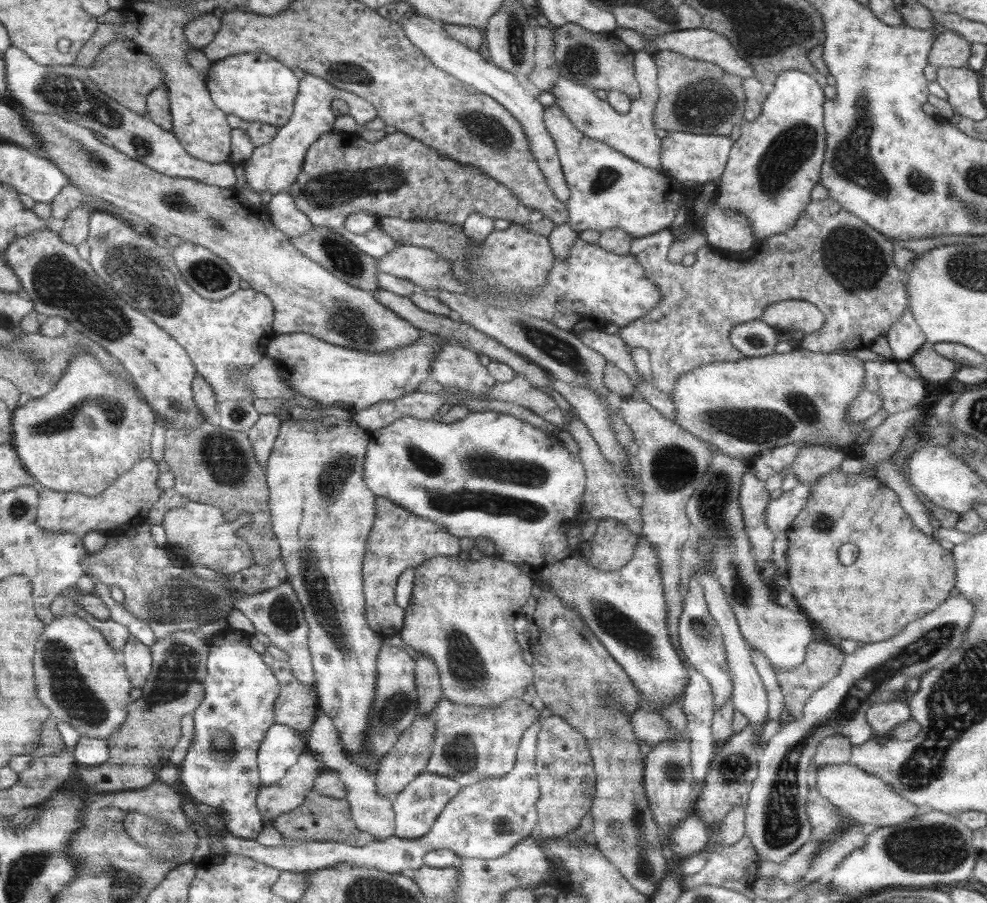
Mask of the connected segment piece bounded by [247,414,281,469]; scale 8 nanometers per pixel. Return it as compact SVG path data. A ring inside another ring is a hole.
M259 414L256 424L247 432L252 443L256 460L267 468L267 462L274 446L281 420L276 414Z

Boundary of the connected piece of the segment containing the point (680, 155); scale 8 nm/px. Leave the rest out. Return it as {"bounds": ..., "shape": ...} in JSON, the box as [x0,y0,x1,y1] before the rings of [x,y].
{"bounds":[660,131,733,187],"shape":[[[669,131],[661,139],[660,162],[663,172],[672,175],[687,187],[698,187],[722,176],[726,168],[733,140],[728,136],[706,133]]]}

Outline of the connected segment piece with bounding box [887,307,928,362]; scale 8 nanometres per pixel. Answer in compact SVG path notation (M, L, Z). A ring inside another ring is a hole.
M909 307L902 313L902 317L890 327L887 333L890 348L893 350L892 360L909 361L910 357L920 347L927 347L928 343L920 326L916 323Z

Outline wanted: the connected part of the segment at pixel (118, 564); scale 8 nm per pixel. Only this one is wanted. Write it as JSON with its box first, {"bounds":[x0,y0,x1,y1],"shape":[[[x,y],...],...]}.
{"bounds":[82,523,287,639],"shape":[[[144,523],[142,526],[137,525],[136,537],[129,540],[126,536],[108,535],[105,547],[86,555],[82,566],[84,566],[83,569],[86,574],[90,574],[92,578],[98,579],[102,584],[122,589],[125,596],[123,607],[132,616],[147,622],[158,639],[166,638],[169,634],[178,631],[191,631],[193,628],[207,625],[218,619],[224,619],[226,627],[228,627],[227,616],[236,609],[233,600],[238,595],[266,592],[283,582],[287,582],[287,570],[281,559],[276,559],[273,563],[267,565],[254,564],[236,574],[225,575],[223,580],[202,580],[192,573],[186,565],[173,564],[170,561],[165,547],[159,547],[152,539],[150,526],[149,523]]]}

